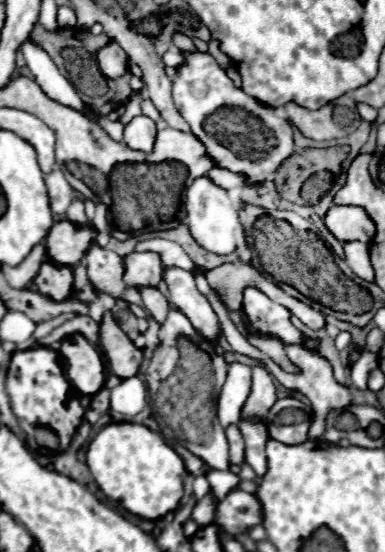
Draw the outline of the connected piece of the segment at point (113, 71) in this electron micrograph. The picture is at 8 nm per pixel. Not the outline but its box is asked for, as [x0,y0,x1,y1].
[96,41,128,79]

